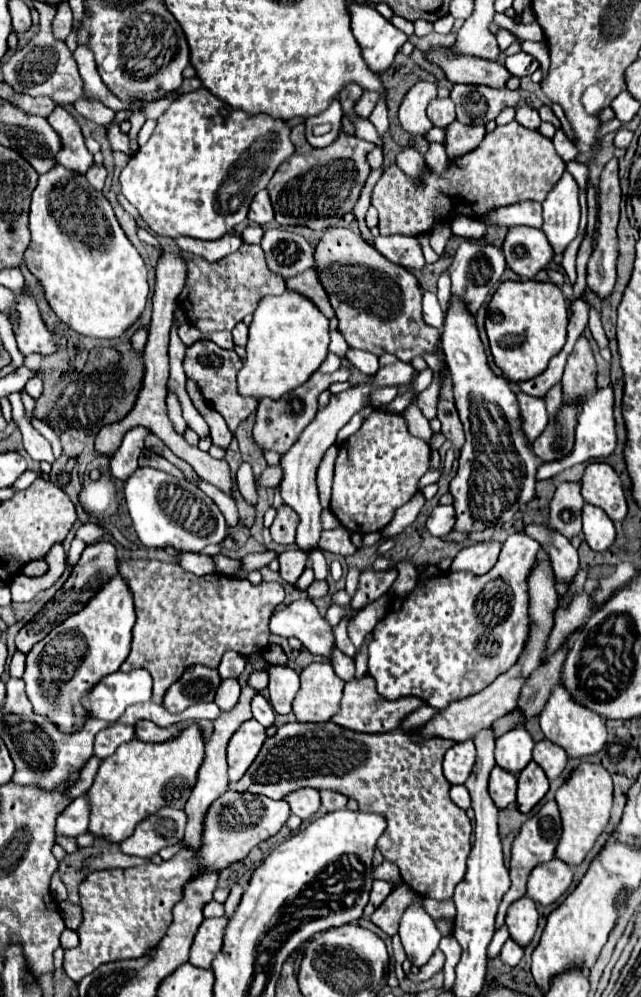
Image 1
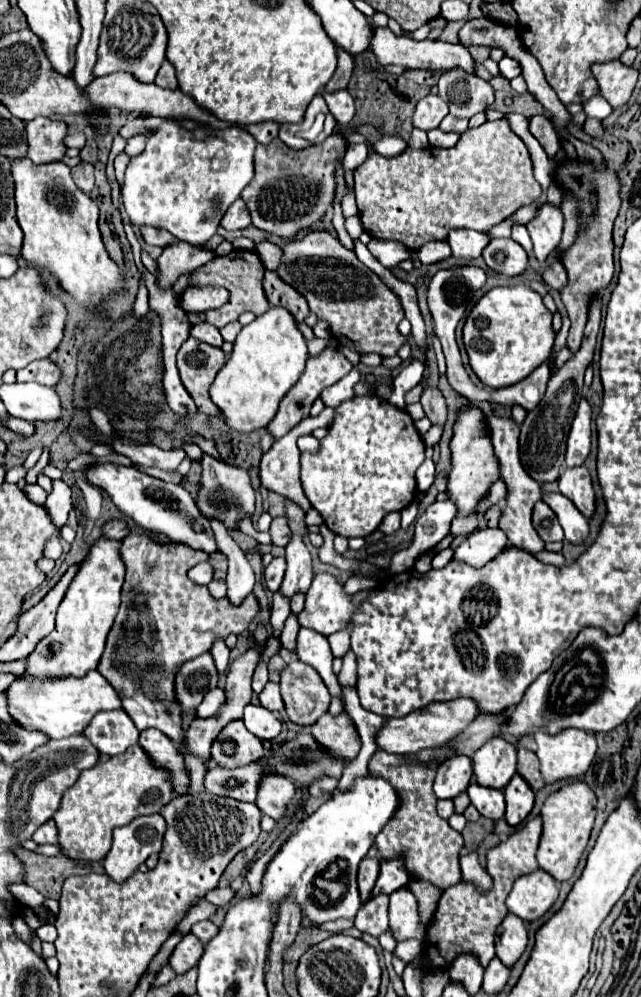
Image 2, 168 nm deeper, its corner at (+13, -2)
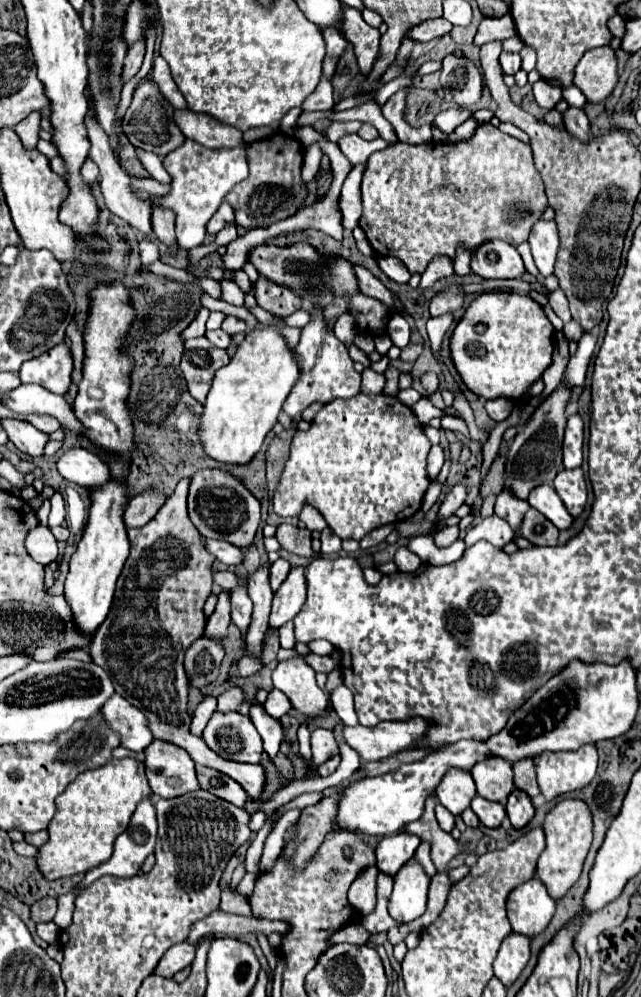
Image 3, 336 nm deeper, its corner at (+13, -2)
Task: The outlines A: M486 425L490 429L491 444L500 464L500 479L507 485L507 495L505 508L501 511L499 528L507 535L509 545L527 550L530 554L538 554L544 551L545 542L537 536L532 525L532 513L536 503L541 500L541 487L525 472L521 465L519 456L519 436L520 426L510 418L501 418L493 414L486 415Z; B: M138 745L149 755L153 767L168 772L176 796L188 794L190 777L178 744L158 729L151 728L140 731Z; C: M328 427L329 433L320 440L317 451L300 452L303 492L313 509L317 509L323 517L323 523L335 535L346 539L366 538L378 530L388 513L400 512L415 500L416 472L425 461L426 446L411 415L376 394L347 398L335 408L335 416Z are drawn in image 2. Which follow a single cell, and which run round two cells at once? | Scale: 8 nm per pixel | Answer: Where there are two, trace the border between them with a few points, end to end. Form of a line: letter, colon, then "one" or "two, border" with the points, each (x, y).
A: one
B: one
C: one

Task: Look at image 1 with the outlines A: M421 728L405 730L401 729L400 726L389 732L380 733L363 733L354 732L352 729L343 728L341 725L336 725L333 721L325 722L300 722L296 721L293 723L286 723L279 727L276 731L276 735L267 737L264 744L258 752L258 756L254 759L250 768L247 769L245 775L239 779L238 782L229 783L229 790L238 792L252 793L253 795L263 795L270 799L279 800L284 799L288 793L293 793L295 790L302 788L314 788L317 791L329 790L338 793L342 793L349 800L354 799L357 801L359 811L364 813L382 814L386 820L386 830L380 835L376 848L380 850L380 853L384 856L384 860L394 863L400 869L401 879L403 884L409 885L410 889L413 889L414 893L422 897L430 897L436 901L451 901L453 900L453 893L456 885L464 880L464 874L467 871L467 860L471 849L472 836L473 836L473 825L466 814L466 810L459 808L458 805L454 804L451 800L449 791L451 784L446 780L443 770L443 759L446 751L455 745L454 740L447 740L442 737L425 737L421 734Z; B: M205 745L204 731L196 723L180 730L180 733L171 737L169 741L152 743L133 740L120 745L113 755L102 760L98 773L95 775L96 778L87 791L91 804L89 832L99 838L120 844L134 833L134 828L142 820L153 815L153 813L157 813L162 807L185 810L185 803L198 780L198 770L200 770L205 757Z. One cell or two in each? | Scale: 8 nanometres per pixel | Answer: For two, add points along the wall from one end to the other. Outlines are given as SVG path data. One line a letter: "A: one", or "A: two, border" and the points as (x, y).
A: one
B: one

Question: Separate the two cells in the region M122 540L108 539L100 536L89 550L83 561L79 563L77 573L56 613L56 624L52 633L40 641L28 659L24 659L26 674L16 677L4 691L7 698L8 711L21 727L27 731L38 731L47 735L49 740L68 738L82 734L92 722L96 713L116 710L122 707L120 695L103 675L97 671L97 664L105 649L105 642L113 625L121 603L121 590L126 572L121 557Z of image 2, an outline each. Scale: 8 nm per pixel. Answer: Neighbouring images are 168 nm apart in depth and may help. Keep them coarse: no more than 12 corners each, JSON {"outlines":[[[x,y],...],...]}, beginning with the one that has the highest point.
{"outlines":[[[122,540],[89,547],[26,674],[97,670],[121,603]],[[97,670],[24,674],[4,693],[13,720],[49,740],[122,707]]]}

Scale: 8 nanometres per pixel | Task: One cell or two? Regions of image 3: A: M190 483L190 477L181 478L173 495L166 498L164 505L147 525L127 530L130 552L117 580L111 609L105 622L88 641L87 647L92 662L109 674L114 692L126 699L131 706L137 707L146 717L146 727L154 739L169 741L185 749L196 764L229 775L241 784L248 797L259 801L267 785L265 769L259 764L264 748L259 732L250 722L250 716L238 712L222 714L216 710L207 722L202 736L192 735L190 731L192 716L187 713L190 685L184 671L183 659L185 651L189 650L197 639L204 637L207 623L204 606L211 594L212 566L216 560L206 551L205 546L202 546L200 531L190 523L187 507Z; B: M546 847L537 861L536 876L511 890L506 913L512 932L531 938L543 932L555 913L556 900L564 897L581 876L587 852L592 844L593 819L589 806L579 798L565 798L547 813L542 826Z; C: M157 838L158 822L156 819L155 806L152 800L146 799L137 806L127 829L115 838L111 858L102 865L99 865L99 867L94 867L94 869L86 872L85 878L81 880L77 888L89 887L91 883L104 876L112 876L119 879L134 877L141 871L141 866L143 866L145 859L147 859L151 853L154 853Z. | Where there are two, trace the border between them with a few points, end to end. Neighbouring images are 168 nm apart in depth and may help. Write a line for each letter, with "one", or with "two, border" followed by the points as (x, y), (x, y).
A: two, border (202, 736), (202, 740), (223, 758), (258, 764)
B: two, border (536, 875), (546, 888), (546, 891), (556, 899)
C: one

